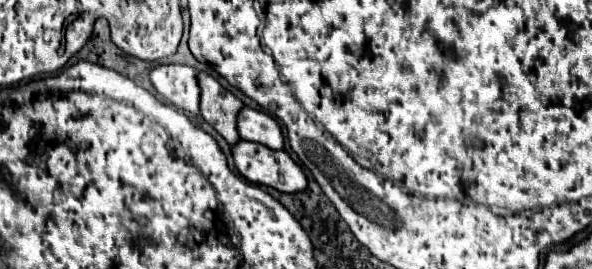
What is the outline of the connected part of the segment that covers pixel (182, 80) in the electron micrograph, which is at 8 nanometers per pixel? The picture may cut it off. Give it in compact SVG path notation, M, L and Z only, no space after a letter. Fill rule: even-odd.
M159 64L149 72L151 84L155 86L155 90L169 100L175 108L181 108L185 112L197 114L199 112L199 86L197 86L197 78L195 78L197 70L191 66L181 66L181 64Z

